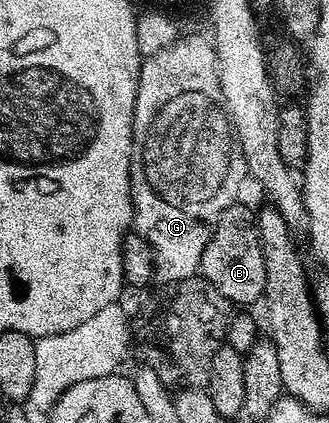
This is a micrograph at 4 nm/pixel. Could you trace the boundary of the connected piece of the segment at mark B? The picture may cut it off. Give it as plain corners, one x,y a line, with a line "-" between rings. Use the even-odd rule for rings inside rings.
237,203
226,207
216,218
214,235
210,235
210,243
206,243
206,251
202,251
202,263
199,276
218,291
226,300
236,307
252,307
261,300
266,287
266,263
262,255
262,243
256,226
255,208

